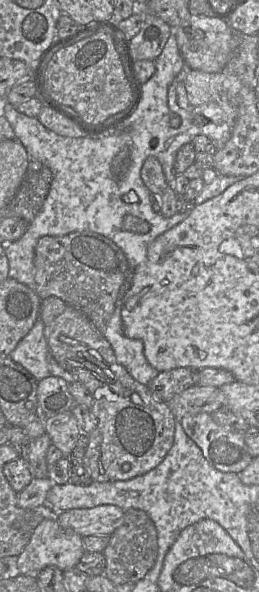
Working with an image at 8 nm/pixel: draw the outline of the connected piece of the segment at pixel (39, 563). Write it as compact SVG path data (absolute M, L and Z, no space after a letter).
M47 515L18 555L20 574L37 576L47 566L56 566L63 572L74 568L85 553L82 539L74 531L61 527L53 515Z

